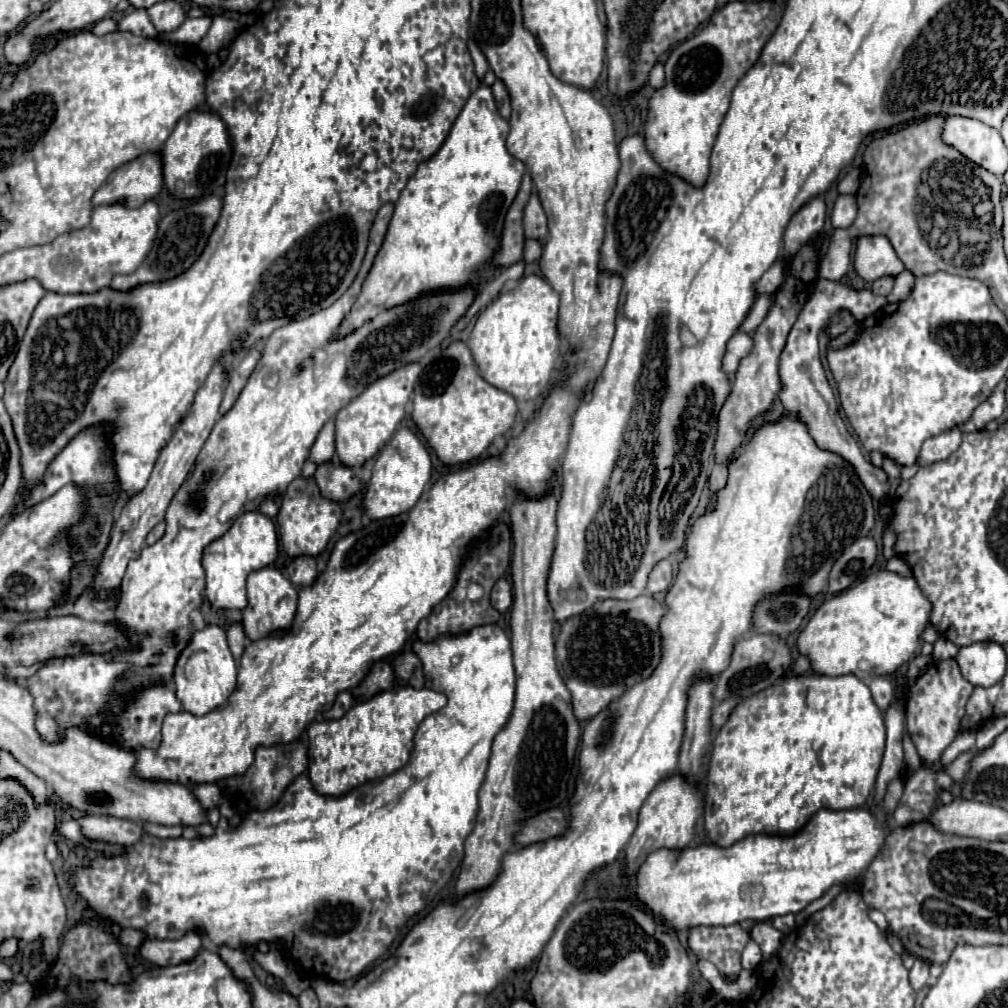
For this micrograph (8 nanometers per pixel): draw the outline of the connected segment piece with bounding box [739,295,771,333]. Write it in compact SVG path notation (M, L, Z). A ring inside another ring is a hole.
M757 295L757 299L753 301L747 317L743 319L739 331L741 333L753 333L755 327L765 319L767 311L769 311L769 305L771 305L771 295Z

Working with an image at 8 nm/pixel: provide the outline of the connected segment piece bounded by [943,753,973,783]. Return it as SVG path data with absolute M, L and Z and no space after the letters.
M963 753L963 755L959 755L953 763L949 763L947 767L943 767L943 771L945 771L951 779L955 779L955 781L961 783L963 777L965 777L965 771L969 769L971 757L973 757L973 753Z

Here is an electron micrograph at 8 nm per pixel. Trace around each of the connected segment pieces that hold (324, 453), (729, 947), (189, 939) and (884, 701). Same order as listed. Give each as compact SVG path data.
M329 421L317 435L315 445L311 447L311 459L319 465L333 459L333 455L335 455L335 425L333 421Z
M739 925L693 927L689 947L699 959L711 961L727 981L735 981L741 971L741 953L749 939L749 933Z
M187 933L177 941L161 941L161 939L147 939L141 943L139 953L153 965L167 967L189 961L195 957L197 949L201 947L201 937L197 933Z
M873 677L869 689L871 689L875 705L885 713L893 701L893 685L889 683L887 677Z

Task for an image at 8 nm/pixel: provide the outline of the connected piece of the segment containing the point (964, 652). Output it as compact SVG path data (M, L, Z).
M973 643L959 649L955 657L963 677L981 687L999 683L1007 669L1007 655L999 643Z

